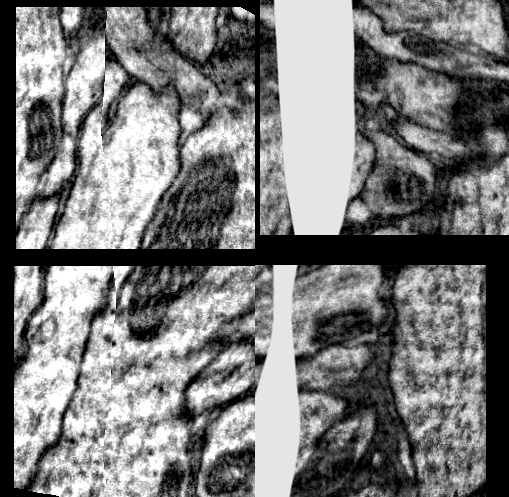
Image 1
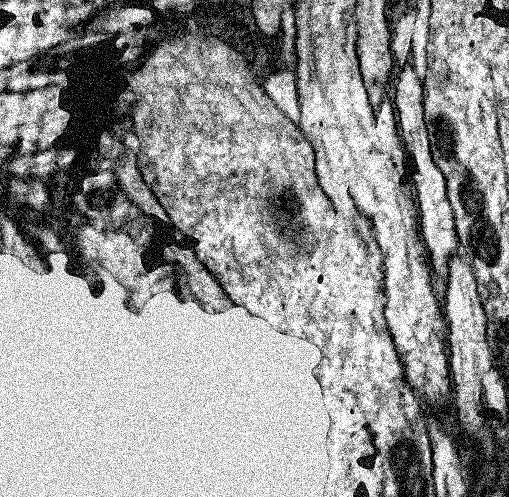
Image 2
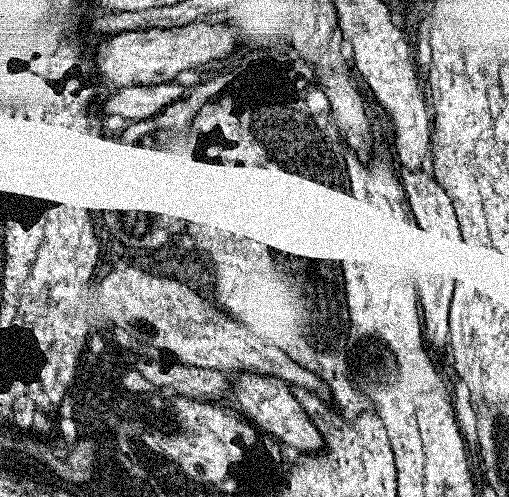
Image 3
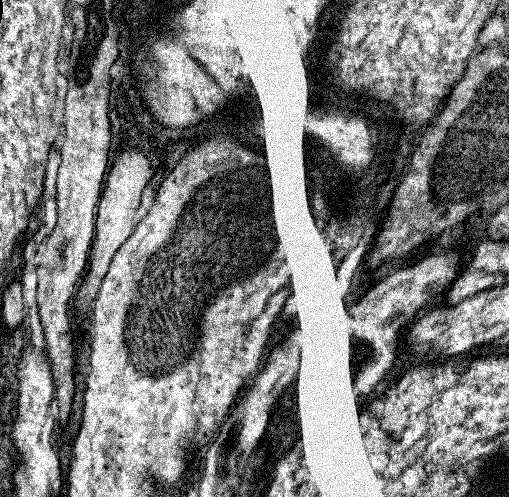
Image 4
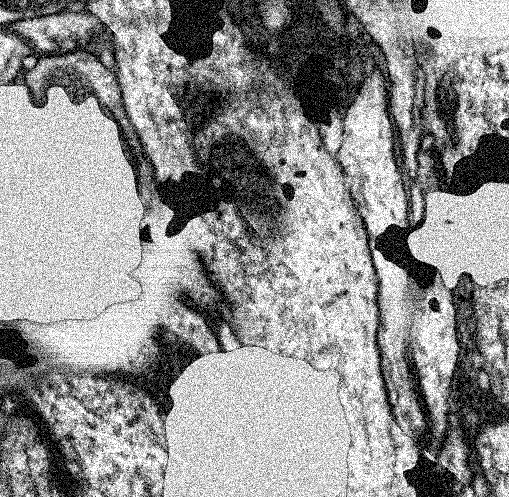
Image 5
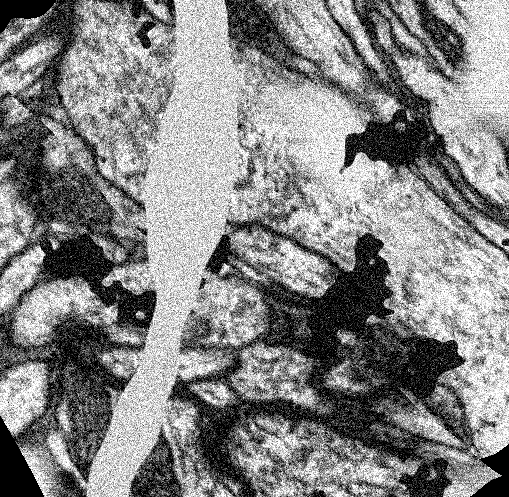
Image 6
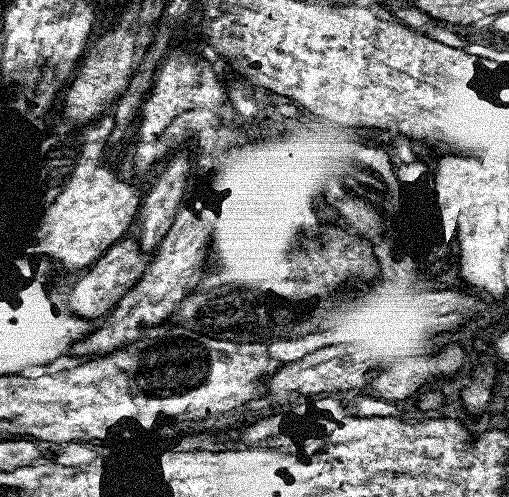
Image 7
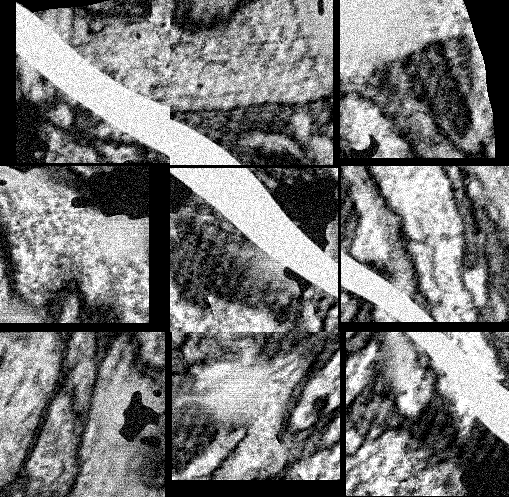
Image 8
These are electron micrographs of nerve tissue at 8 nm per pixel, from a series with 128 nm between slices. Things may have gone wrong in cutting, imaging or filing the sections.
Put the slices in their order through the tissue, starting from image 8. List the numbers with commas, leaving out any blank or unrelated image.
8, 7, 3, 1, 2, 6, 5, 4

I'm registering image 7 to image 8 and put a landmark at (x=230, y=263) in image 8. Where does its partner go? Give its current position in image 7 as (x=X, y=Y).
(x=317, y=244)

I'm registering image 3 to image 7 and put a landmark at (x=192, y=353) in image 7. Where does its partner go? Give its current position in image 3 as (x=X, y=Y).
(x=358, y=345)

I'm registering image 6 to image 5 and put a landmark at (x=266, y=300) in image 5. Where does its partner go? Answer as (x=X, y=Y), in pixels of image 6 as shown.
(x=332, y=242)

